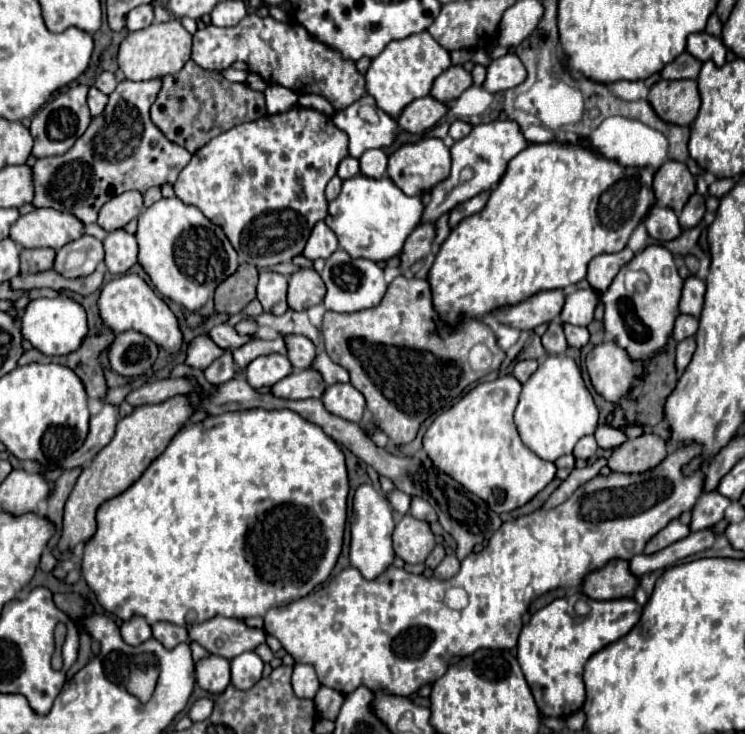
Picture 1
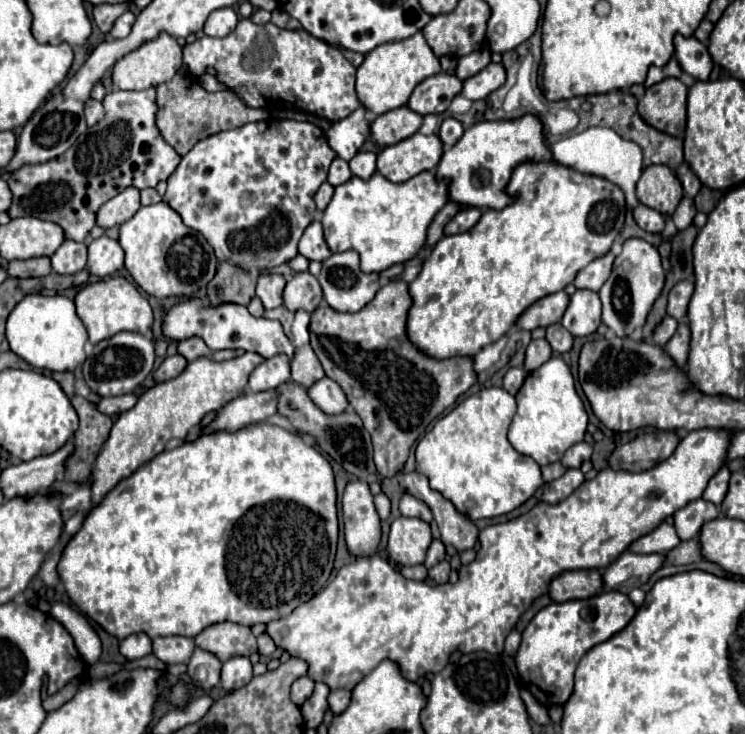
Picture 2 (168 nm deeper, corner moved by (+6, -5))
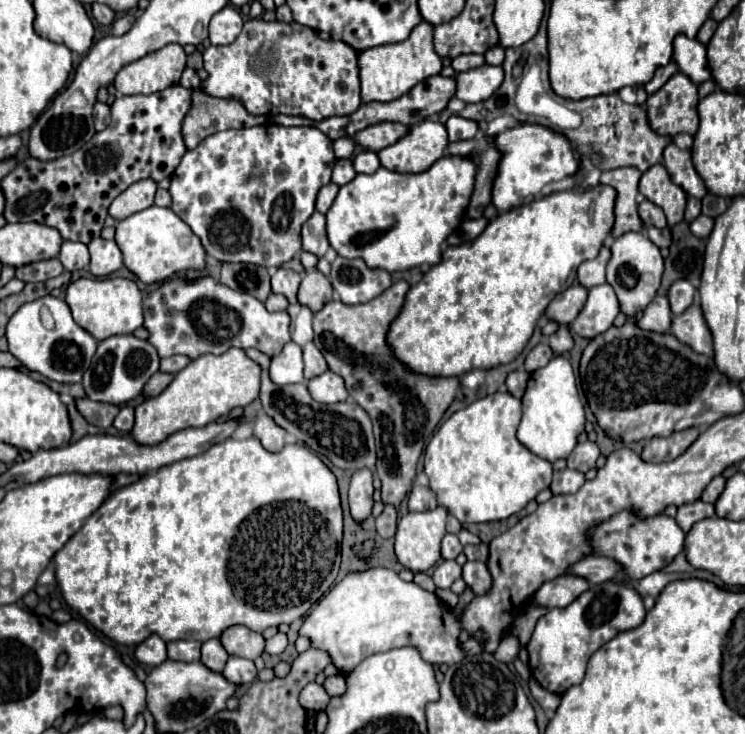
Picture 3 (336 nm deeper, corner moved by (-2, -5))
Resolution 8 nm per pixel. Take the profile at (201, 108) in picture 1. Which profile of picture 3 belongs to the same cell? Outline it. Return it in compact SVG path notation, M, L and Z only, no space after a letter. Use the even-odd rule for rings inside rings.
M201 89L193 91L193 107L183 121L183 139L187 149L195 149L205 137L225 131L243 129L267 123L263 115L251 115L239 101L225 101L205 95Z

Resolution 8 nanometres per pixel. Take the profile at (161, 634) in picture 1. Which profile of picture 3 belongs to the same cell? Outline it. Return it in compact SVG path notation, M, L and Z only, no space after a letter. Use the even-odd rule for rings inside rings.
M171 641L167 643L169 659L175 661L199 661L201 659L201 643L199 641Z

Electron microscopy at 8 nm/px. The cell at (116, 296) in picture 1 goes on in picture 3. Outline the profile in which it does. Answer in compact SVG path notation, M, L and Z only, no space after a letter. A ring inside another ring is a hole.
M79 277L67 285L65 303L79 327L91 333L97 341L113 335L133 333L143 325L143 293L131 279L111 277L111 279L85 279Z

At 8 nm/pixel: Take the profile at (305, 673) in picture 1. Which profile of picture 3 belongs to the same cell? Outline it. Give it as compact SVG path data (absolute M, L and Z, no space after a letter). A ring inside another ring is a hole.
M309 683L299 697L299 703L307 709L307 711L325 711L327 703L329 703L329 695L325 693L325 689L317 683Z

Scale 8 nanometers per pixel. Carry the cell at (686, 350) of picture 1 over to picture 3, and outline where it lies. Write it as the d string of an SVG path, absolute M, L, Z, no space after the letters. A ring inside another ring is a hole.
M693 303L687 307L681 315L671 317L669 331L685 345L689 345L693 351L703 355L713 355L713 337L705 323L703 311L699 303Z

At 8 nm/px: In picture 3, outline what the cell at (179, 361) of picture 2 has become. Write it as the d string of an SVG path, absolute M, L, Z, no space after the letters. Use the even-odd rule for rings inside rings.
M161 371L155 373L155 375L145 383L145 387L143 387L143 397L149 399L149 397L159 395L171 381L173 381L173 375L169 375L169 373L161 373Z

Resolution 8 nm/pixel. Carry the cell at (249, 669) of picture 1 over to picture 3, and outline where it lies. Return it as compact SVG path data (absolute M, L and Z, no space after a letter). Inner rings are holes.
M231 655L229 661L227 661L227 665L225 665L225 669L223 669L223 675L225 675L231 683L247 685L247 683L251 683L251 681L257 677L257 669L255 669L253 661Z

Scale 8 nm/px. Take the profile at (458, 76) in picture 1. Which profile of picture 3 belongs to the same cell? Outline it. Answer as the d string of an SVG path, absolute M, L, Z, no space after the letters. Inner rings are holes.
M433 75L433 77L427 77L425 81L417 83L409 93L405 93L403 97L399 97L399 99L395 99L395 101L389 101L389 103L379 103L379 101L361 103L361 107L359 107L355 113L351 113L351 115L327 117L327 119L321 119L321 123L319 123L319 121L309 121L309 119L305 119L305 117L275 115L275 117L271 117L271 123L283 125L283 127L311 125L311 127L321 129L331 141L335 141L335 139L341 139L341 137L353 137L357 131L361 131L361 129L365 129L365 127L369 127L369 125L377 125L377 123L381 123L381 121L403 123L405 127L417 125L417 123L421 123L423 119L427 119L429 115L443 111L453 95L455 95L455 79L453 79L453 77L443 77L443 75Z

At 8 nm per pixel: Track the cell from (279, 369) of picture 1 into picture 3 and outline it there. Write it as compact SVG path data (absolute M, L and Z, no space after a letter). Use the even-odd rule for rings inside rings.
M289 341L279 355L271 359L269 367L271 381L277 385L289 385L289 383L303 383L303 359L301 359L301 347L293 341Z

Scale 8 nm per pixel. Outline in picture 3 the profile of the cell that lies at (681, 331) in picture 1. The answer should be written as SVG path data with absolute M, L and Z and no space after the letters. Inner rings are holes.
M655 295L655 299L643 309L641 317L635 319L635 325L645 331L667 333L671 325L671 309L667 305L667 297Z

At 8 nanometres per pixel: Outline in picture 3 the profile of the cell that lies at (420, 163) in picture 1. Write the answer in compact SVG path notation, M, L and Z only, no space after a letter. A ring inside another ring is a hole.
M425 119L409 127L409 131L399 141L381 149L377 155L381 165L389 171L419 173L443 157L447 145L449 141L445 127Z

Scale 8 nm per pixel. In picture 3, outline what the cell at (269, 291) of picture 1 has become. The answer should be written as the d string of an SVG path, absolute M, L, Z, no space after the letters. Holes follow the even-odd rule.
M279 267L279 269L273 273L273 277L271 277L273 293L285 295L291 303L297 303L297 289L299 289L299 283L301 283L299 273L293 271L293 269L285 269L285 267Z

